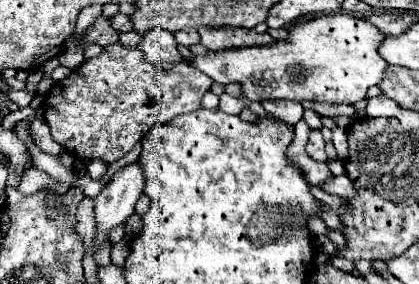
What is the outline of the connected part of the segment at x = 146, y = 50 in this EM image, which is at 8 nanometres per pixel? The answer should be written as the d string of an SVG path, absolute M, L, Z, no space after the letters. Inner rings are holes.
M152 29L148 31L138 49L144 53L144 57L148 61L158 63L164 69L170 69L172 65L182 61L182 55L176 49L176 39L168 29Z

